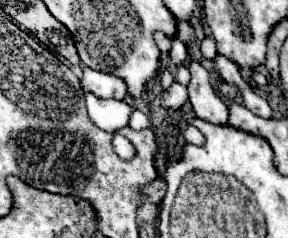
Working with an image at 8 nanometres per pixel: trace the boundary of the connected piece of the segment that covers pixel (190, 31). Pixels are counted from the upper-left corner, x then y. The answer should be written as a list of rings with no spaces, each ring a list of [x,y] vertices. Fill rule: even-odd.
[[[177,18],[177,32],[175,32],[175,38],[183,38],[183,44],[185,44],[185,46],[191,46],[191,44],[195,42],[195,28],[191,26],[189,20]]]

